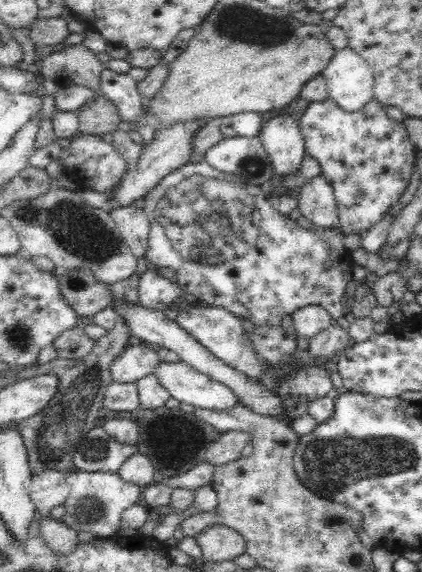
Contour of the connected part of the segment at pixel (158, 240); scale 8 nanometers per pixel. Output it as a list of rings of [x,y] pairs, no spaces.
[[[206,161],[200,163],[187,163],[185,167],[176,169],[173,173],[165,176],[139,203],[140,209],[148,217],[150,229],[147,239],[147,250],[145,258],[148,259],[153,268],[168,268],[174,270],[178,278],[178,287],[184,294],[190,293],[194,297],[198,297],[202,303],[208,303],[214,307],[222,307],[230,313],[239,316],[241,319],[249,319],[254,325],[269,325],[276,327],[280,325],[280,320],[284,315],[292,315],[297,309],[303,308],[305,305],[320,305],[329,311],[332,318],[338,320],[345,316],[346,305],[345,298],[346,285],[348,282],[358,276],[355,268],[351,251],[344,246],[344,237],[346,234],[338,231],[338,224],[331,228],[321,228],[317,230],[306,229],[288,218],[288,215],[279,213],[272,206],[270,197],[265,194],[264,187],[260,185],[248,185],[248,189],[242,187],[243,183],[236,183],[238,176],[234,174],[223,173],[218,169],[212,168]]]

